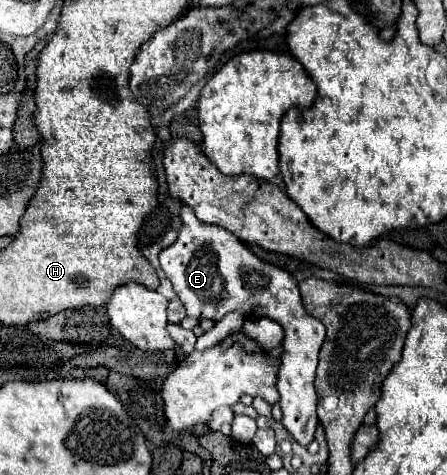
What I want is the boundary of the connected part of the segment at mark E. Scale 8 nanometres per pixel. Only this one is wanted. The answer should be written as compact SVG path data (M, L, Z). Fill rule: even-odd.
M187 205L181 207L179 219L179 237L173 245L159 253L161 269L173 283L173 289L185 305L189 317L219 321L223 315L227 315L227 311L243 311L245 317L269 317L285 329L277 377L277 389L281 395L279 405L283 411L281 423L299 445L307 447L313 441L319 423L315 411L317 393L313 387L313 379L319 349L325 339L323 323L305 311L297 281L291 273L259 259L251 251L251 247L245 245L239 237L231 235L231 231L201 223Z

